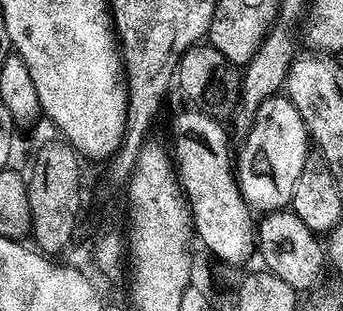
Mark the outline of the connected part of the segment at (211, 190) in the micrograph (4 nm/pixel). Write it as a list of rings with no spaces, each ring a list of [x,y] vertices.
[[[188,107],[172,121],[176,132],[174,164],[192,214],[192,228],[195,236],[217,257],[228,265],[240,265],[248,261],[258,249],[258,225],[252,216],[244,196],[240,194],[240,183],[234,172],[234,159],[228,155],[230,133],[219,125],[215,116],[202,113],[195,107]]]

